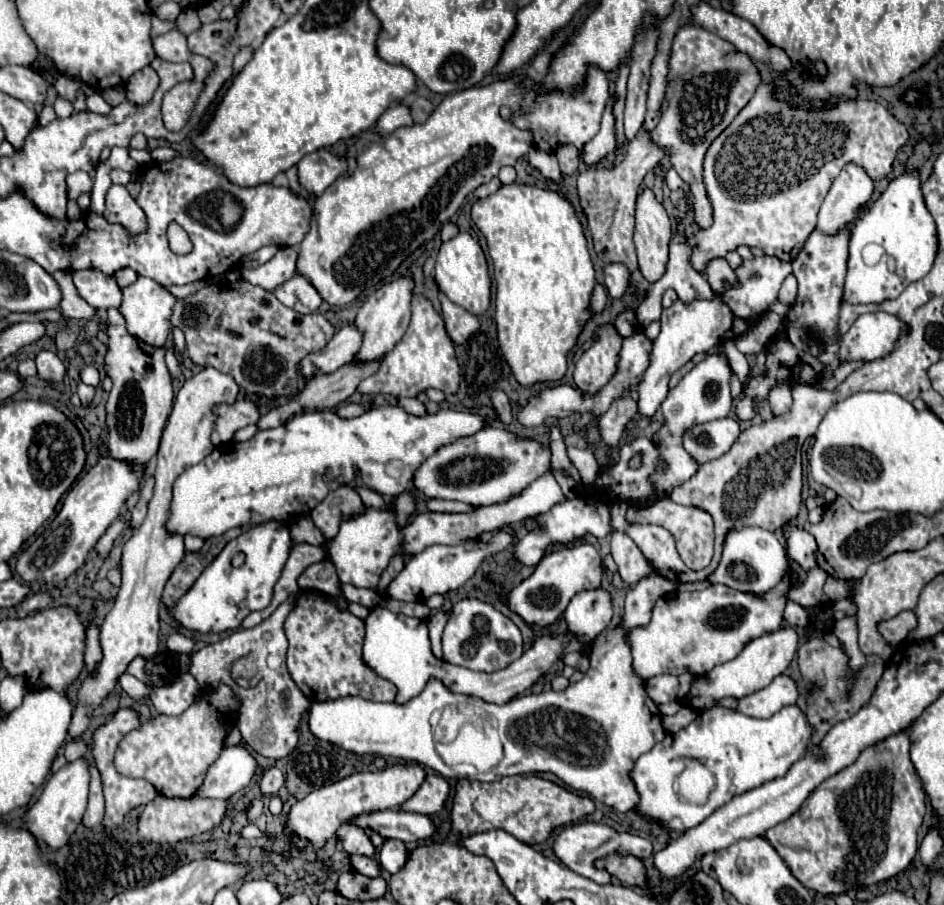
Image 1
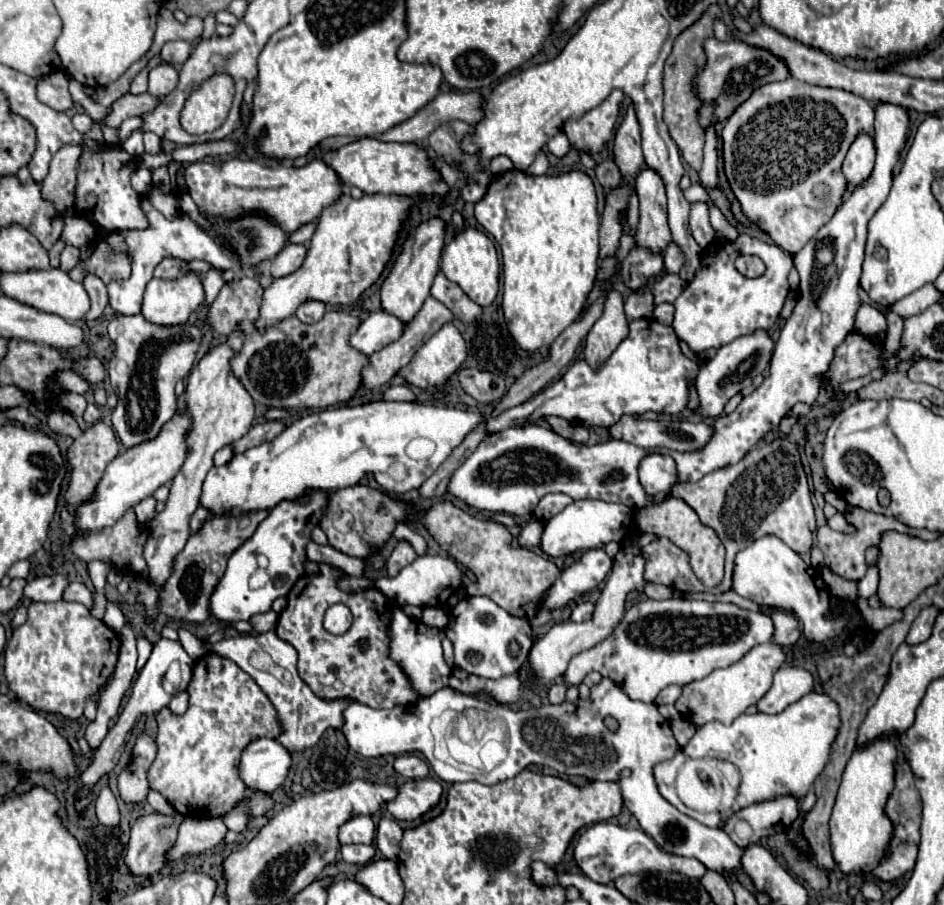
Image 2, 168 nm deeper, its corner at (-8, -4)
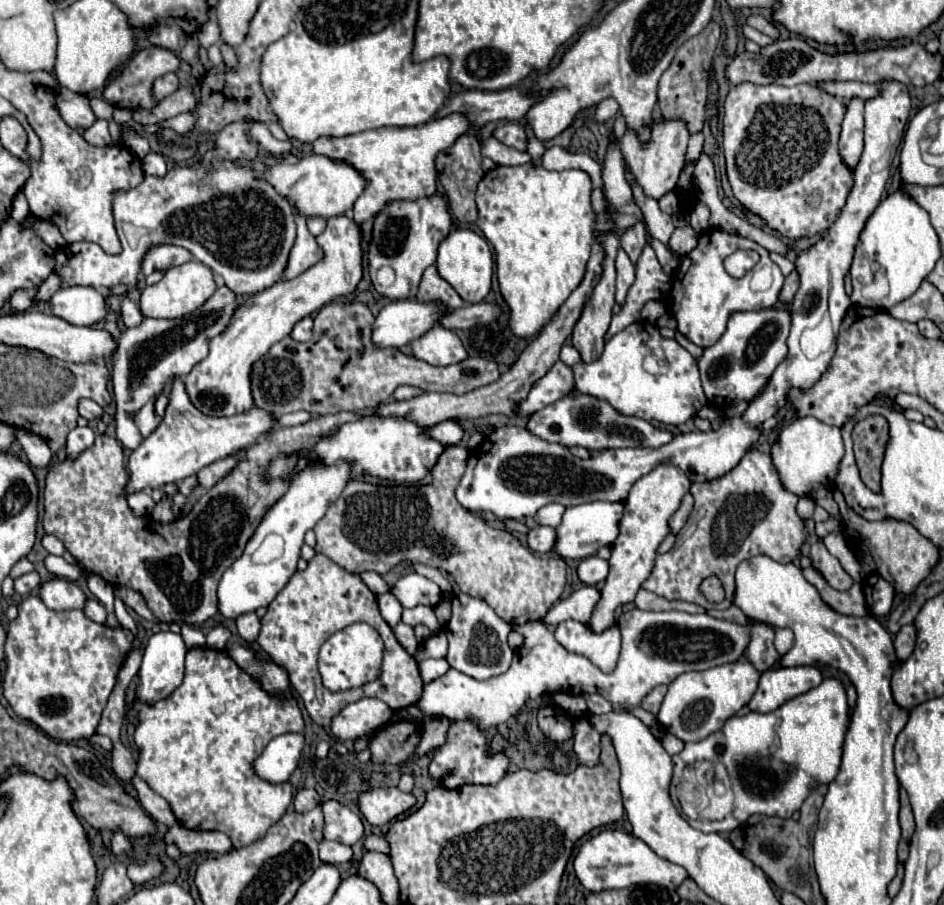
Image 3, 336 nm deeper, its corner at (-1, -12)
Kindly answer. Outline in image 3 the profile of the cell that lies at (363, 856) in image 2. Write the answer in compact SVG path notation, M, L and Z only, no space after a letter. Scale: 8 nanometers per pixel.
M323 840L319 844L319 858L321 862L327 862L327 864L343 864L353 858L353 850L345 844Z

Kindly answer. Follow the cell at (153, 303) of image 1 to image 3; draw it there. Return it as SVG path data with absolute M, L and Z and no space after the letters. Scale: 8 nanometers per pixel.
M185 262L181 266L165 270L163 278L157 284L151 284L141 294L141 312L149 318L181 318L197 310L205 300L217 290L213 270L201 262Z

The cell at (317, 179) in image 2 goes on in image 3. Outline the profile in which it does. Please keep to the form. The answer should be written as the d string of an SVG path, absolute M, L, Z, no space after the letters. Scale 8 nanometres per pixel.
M305 154L297 164L279 162L271 166L267 174L261 174L261 178L267 178L267 182L271 182L281 196L289 198L307 218L331 218L345 214L349 208L353 208L353 202L369 184L369 180L355 166L349 166L349 162L333 162L333 158L325 158L321 154Z

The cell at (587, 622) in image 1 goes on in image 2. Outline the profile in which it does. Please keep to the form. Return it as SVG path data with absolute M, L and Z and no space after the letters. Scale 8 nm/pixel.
M580 602L572 608L572 614L570 614L570 620L572 622L586 622L588 618L592 618L592 610L594 610L594 604L592 602Z

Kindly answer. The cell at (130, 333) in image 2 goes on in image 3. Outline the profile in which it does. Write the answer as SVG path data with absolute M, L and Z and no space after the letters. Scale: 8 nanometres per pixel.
M227 286L217 288L217 292L199 306L193 314L175 320L157 320L145 318L141 326L127 328L117 338L117 350L113 354L113 396L117 404L115 424L117 424L117 440L135 450L161 422L155 414L155 398L161 394L163 386L175 376L185 376L199 360L205 358L209 338L221 334L229 324L233 312L237 310L237 294Z

